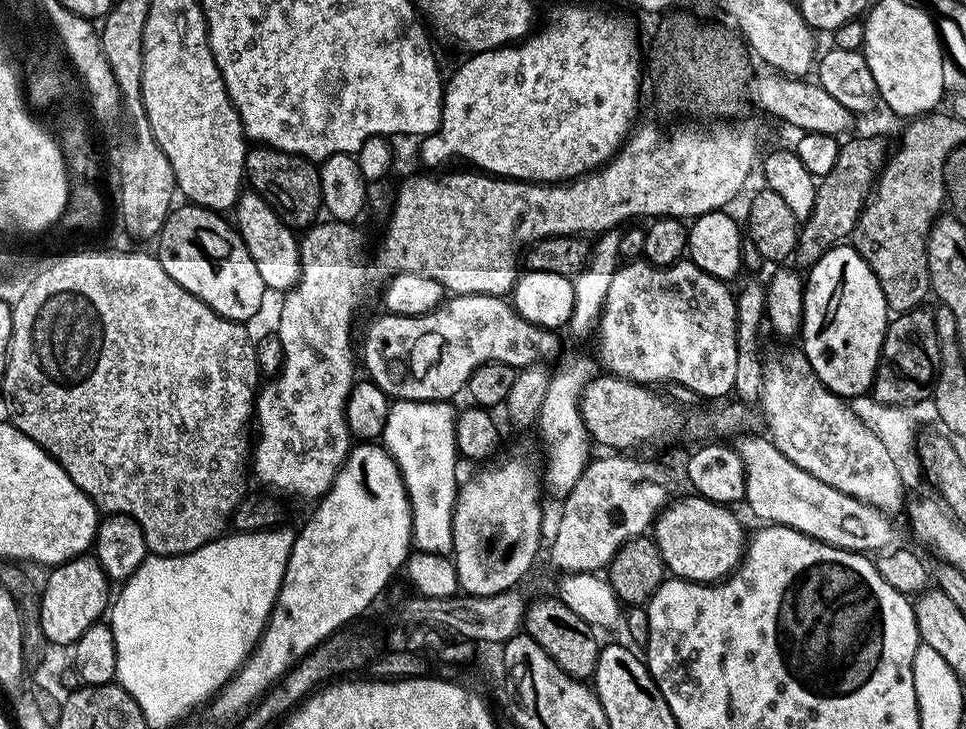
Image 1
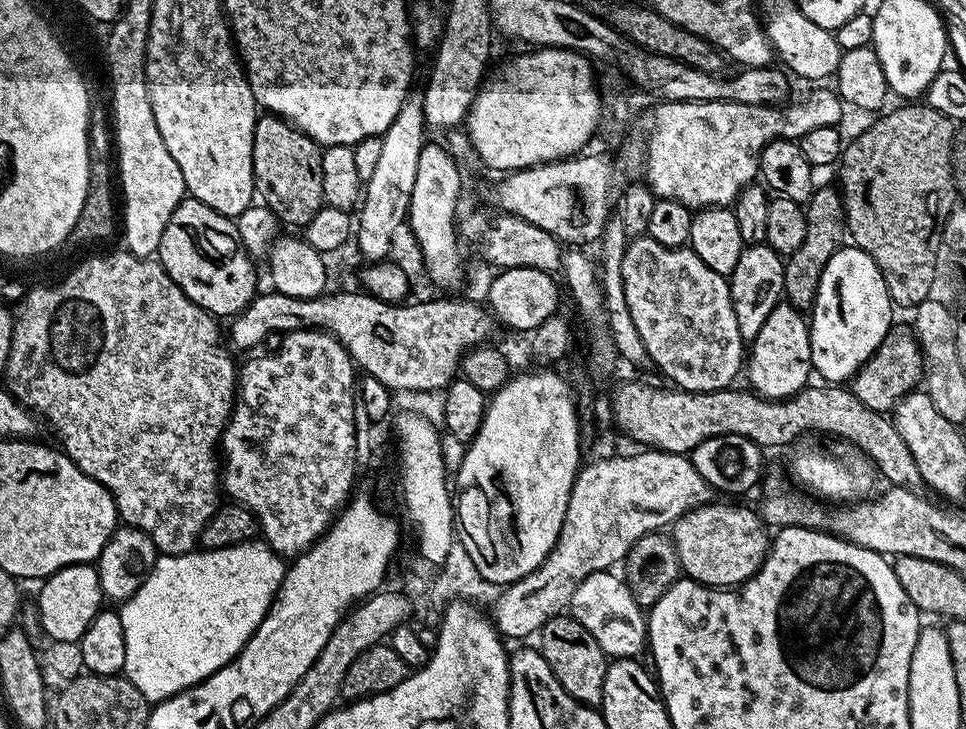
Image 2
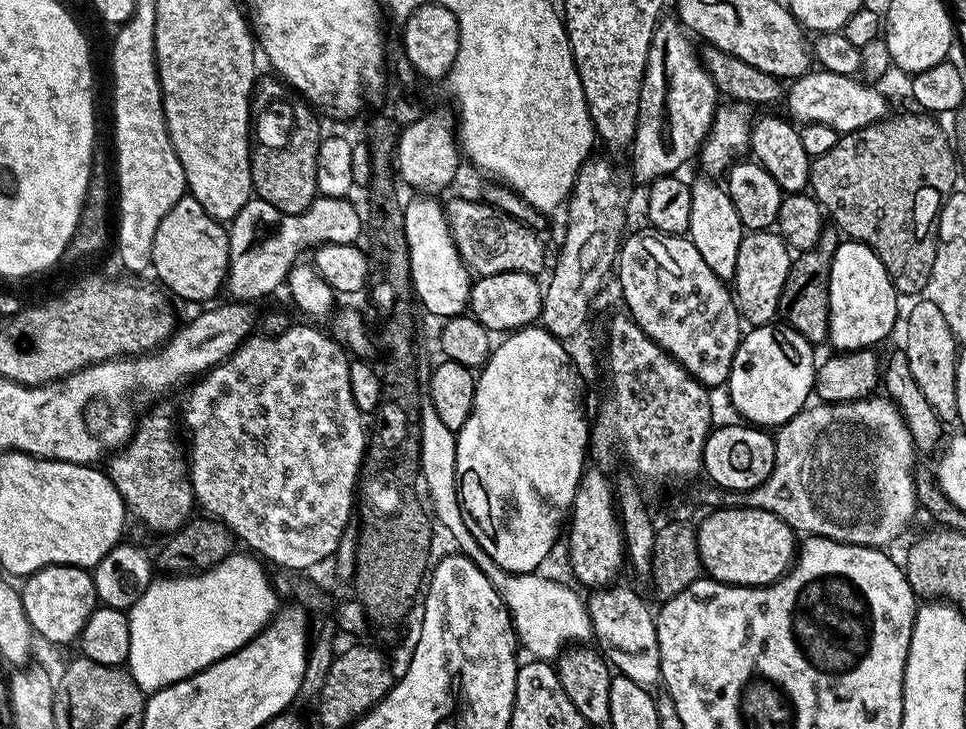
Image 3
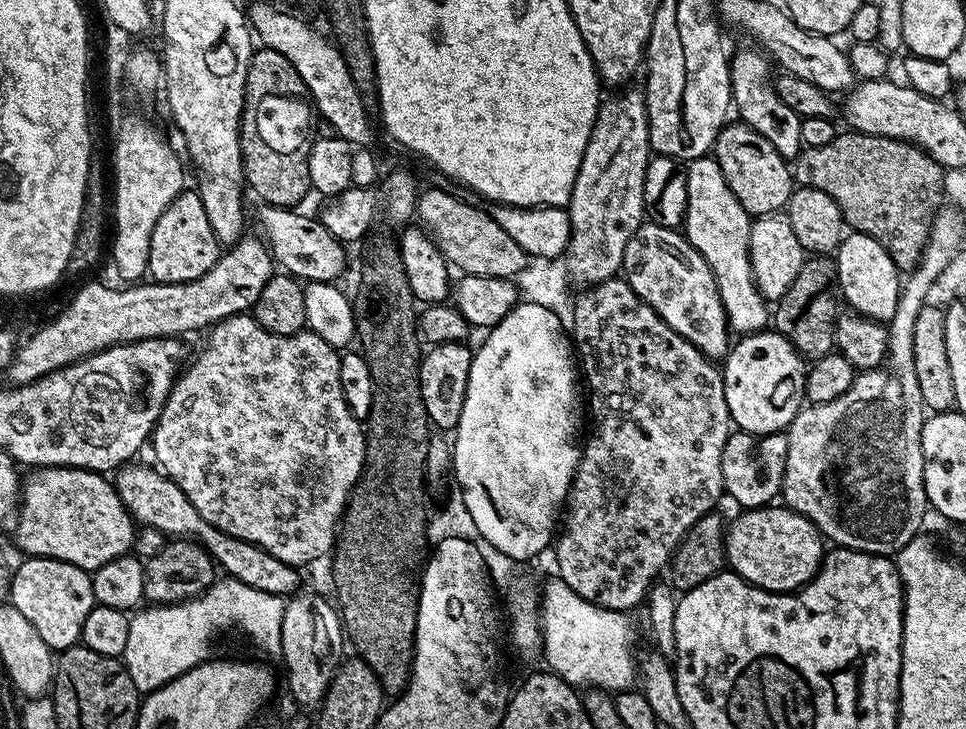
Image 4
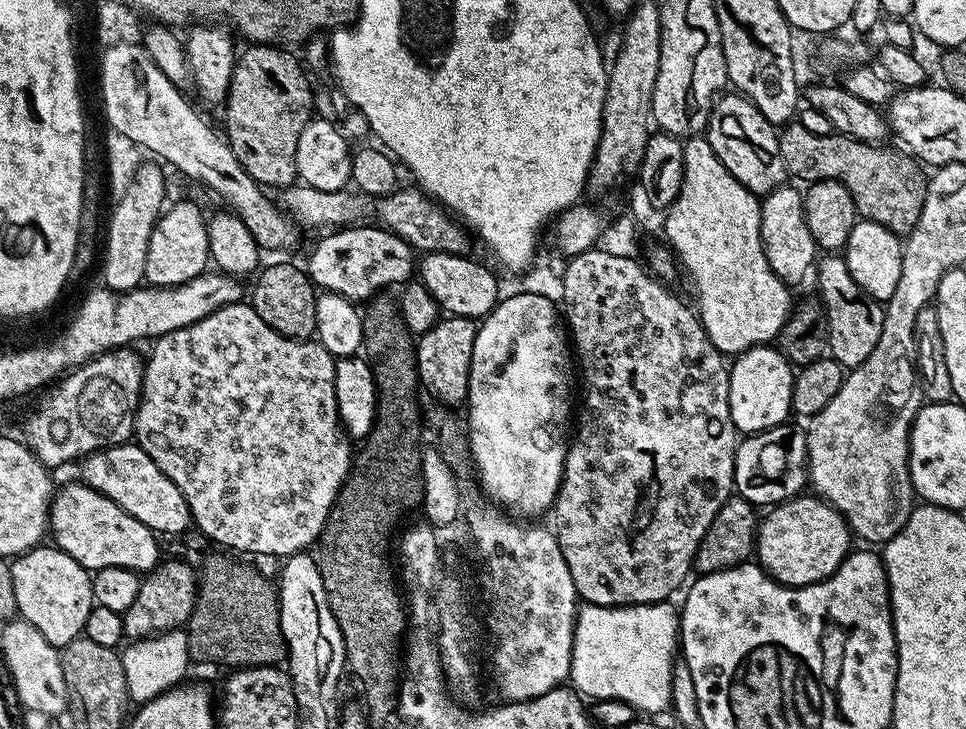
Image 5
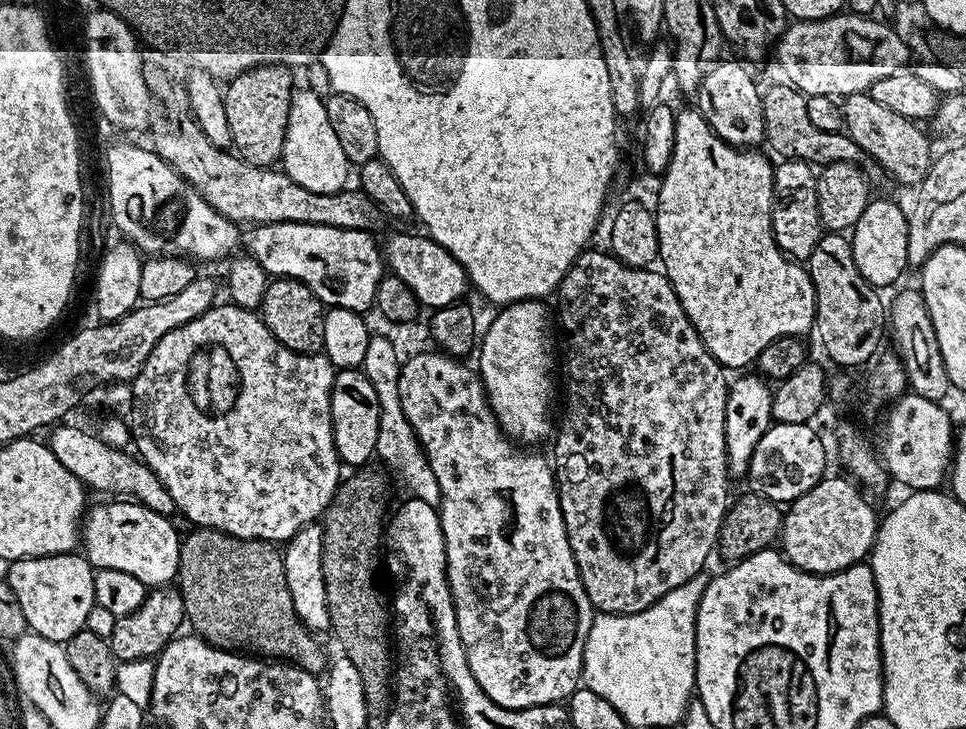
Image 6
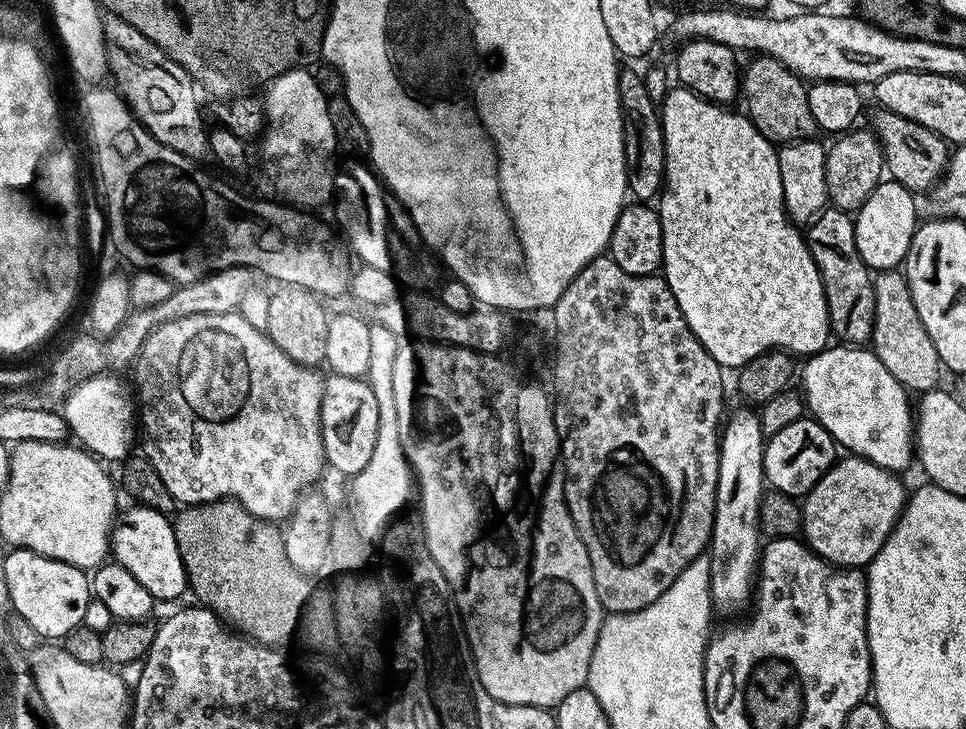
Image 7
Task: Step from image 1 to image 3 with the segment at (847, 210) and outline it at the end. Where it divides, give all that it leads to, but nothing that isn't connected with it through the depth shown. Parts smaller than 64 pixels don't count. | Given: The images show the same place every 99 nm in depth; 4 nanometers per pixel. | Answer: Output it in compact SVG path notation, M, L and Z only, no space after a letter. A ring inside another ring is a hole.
M825 227L818 242L810 250L799 253L786 274L786 286L782 286L779 319L789 328L798 330L813 346L820 346L828 340L828 319L830 318L830 266L834 254L842 243L842 236L835 227Z

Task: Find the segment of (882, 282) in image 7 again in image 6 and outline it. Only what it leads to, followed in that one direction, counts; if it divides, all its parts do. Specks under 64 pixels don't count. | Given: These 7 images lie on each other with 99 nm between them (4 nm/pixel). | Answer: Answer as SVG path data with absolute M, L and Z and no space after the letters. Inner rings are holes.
M919 287L904 288L896 297L890 300L890 328L896 331L900 339L899 355L908 371L908 388L922 398L940 402L944 395L950 392L946 378L946 366L942 366L942 354L938 350L938 338L934 334L934 322L930 322L930 314L926 310L924 295Z

